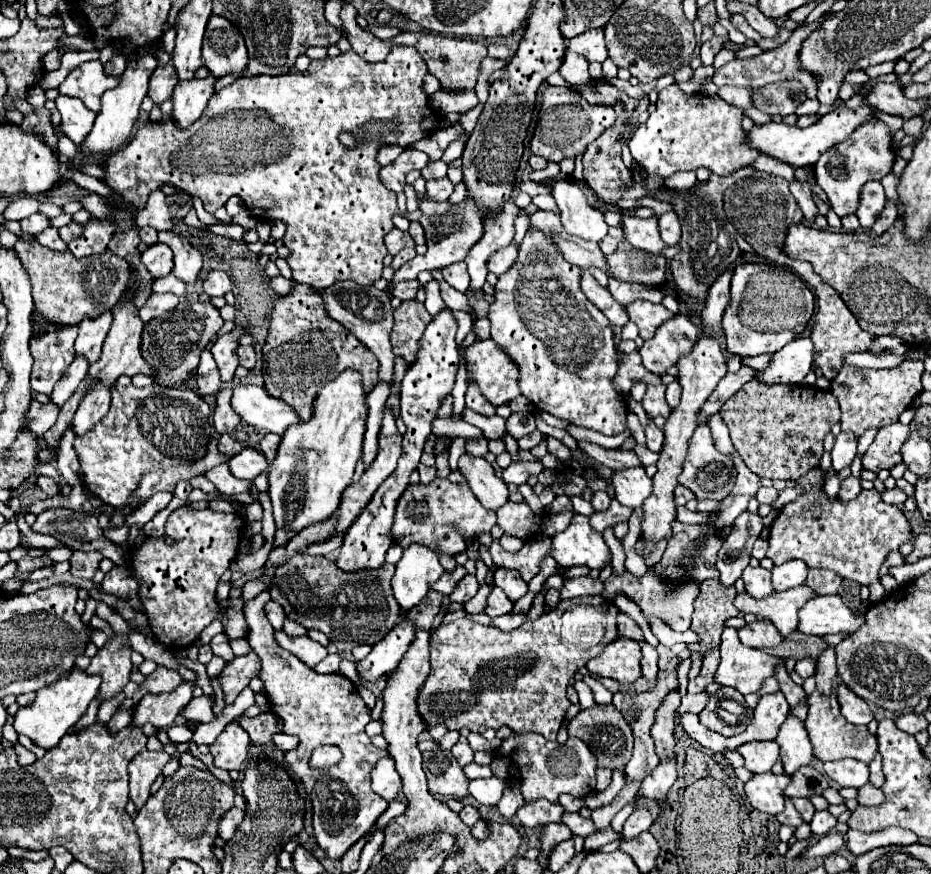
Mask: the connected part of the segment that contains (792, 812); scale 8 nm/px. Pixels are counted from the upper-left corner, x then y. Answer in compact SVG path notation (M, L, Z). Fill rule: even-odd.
M785 797L785 811L783 811L783 815L779 813L779 815L777 815L777 819L779 819L783 825L789 825L789 827L799 827L799 825L803 825L803 823L805 823L805 821L803 821L803 817L799 817L797 809L793 807L793 803L788 797Z

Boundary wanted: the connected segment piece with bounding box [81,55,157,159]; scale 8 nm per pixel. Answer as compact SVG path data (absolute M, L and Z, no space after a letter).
M139 55L135 61L127 63L127 69L121 75L121 81L115 89L109 89L103 93L101 97L101 111L97 113L93 131L87 135L87 139L81 145L81 155L83 159L89 155L109 155L111 151L119 149L123 143L129 141L131 131L135 127L137 115L139 115L139 107L143 97L147 95L147 81L151 77L151 73L157 67L157 59L153 55Z

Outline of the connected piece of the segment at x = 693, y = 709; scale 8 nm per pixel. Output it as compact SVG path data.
M699 693L699 695L685 695L683 697L683 703L679 705L679 709L677 709L677 713L685 713L685 711L689 711L689 713L701 713L703 711L703 705L707 705L707 697L711 697L709 693Z

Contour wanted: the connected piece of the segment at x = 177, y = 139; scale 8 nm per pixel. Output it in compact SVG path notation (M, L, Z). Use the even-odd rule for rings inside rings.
M401 45L401 47L395 47L389 53L389 57L385 61L381 61L381 63L367 63L357 53L347 51L347 53L341 53L337 57L325 57L325 59L319 59L319 61L311 61L307 71L299 71L299 73L287 73L287 75L277 75L277 77L271 77L271 75L243 75L233 85L213 93L213 97L209 99L203 115L191 127L187 127L185 131L179 131L169 117L165 117L161 121L161 125L145 125L145 127L141 127L137 131L137 135L131 139L129 145L125 145L119 151L109 155L109 159L105 163L105 171L107 171L105 173L105 183L109 187L113 187L117 193L121 193L123 199L127 203L135 205L135 207L145 207L147 195L151 191L159 189L163 183L169 183L169 185L173 185L177 189L183 189L185 193L189 193L193 197L199 197L209 213L215 213L221 205L227 203L229 197L239 195L243 199L243 203L247 205L249 213L259 217L261 221L281 219L281 221L287 223L287 233L285 233L283 241L293 251L291 257L287 257L287 263L293 269L293 279L297 283L311 285L313 289L319 289L319 291L327 289L335 281L343 281L343 279L351 279L351 281L355 281L359 285L369 285L369 283L373 283L375 279L381 277L383 257L387 255L383 237L393 229L392 217L398 214L396 193L387 189L381 183L381 179L379 179L381 165L377 163L377 153L379 153L379 149L383 145L397 145L397 147L409 149L415 141L419 141L419 139L423 139L423 137L427 137L427 135L431 135L431 133L441 129L441 115L437 115L429 107L429 95L423 89L423 77L427 73L429 73L427 65L419 57L417 49ZM343 131L349 131L355 137L355 143L357 143L355 149L347 149L339 141L339 135Z

